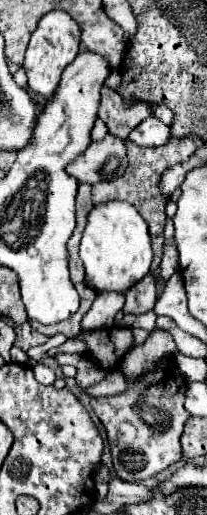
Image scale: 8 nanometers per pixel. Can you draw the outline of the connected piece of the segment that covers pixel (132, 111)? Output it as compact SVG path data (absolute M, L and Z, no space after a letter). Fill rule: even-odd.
M103 86L101 90L101 108L99 108L99 118L107 124L109 128L109 134L121 138L121 140L127 140L129 132L139 124L143 122L147 116L151 114L149 106L147 104L135 104L131 108L127 108L121 100L121 96Z

